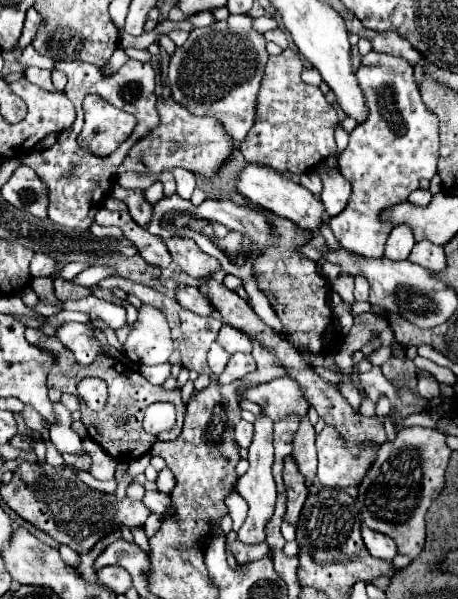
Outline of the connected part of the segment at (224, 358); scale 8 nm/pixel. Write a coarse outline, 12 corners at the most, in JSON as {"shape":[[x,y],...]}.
{"shape":[[213,343],[209,351],[209,367],[221,375],[229,353],[221,345]]}

